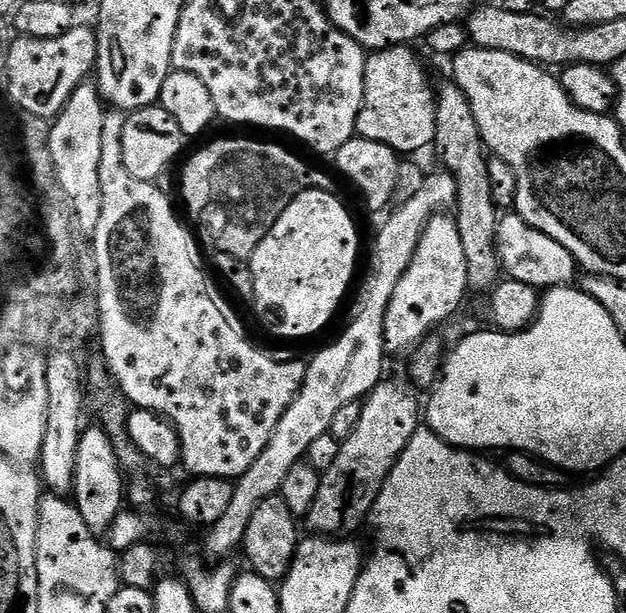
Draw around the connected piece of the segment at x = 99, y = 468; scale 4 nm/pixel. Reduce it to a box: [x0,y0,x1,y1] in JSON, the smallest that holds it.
[72,424,126,535]

